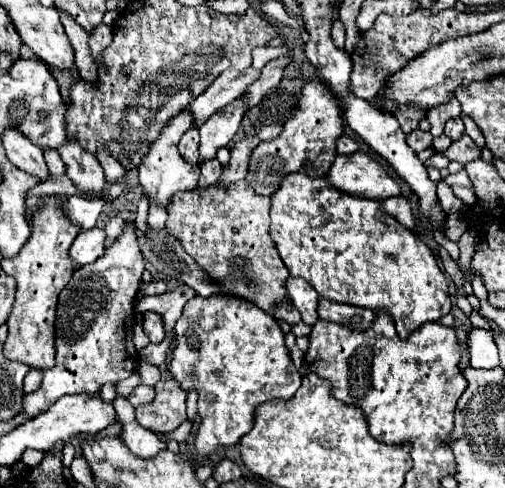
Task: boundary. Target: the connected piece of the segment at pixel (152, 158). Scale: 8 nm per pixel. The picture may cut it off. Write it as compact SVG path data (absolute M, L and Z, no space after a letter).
M187 111L179 113L179 117L173 117L167 123L167 129L163 129L163 133L155 141L155 145L151 145L151 151L147 153L147 157L143 157L143 163L139 165L139 183L143 187L143 195L149 197L151 207L169 209L169 203L171 203L175 193L197 187L200 167L187 163L185 159L177 159L177 143L183 137L183 133L191 127L193 127L191 125L191 115Z

